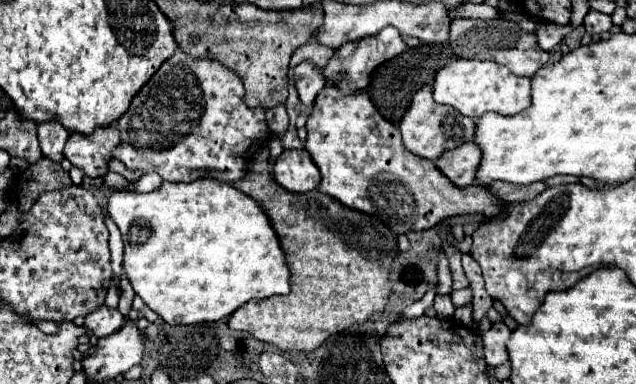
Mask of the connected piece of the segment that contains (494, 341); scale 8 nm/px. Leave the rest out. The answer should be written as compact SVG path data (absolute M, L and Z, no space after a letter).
M505 322L493 324L493 328L483 334L483 346L485 346L485 358L489 366L499 366L509 360L507 354L507 340L511 336L511 330L505 326Z

